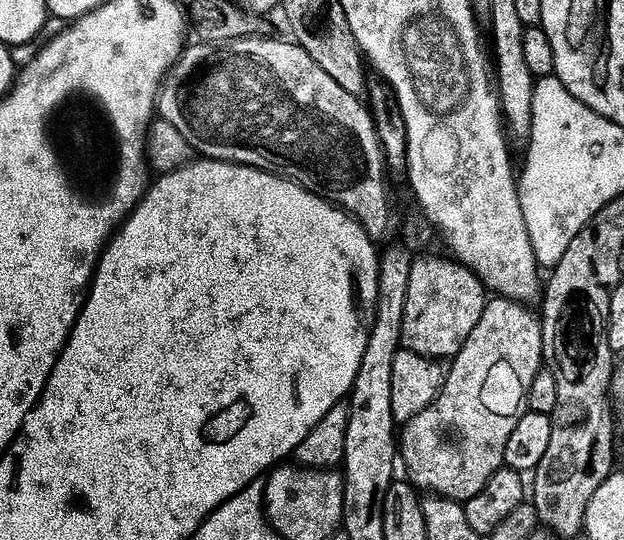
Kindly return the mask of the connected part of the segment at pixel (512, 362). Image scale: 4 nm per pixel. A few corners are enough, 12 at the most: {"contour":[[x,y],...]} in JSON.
{"contour":[[493,298],[403,424],[407,482],[465,504],[504,467],[545,362]]}

